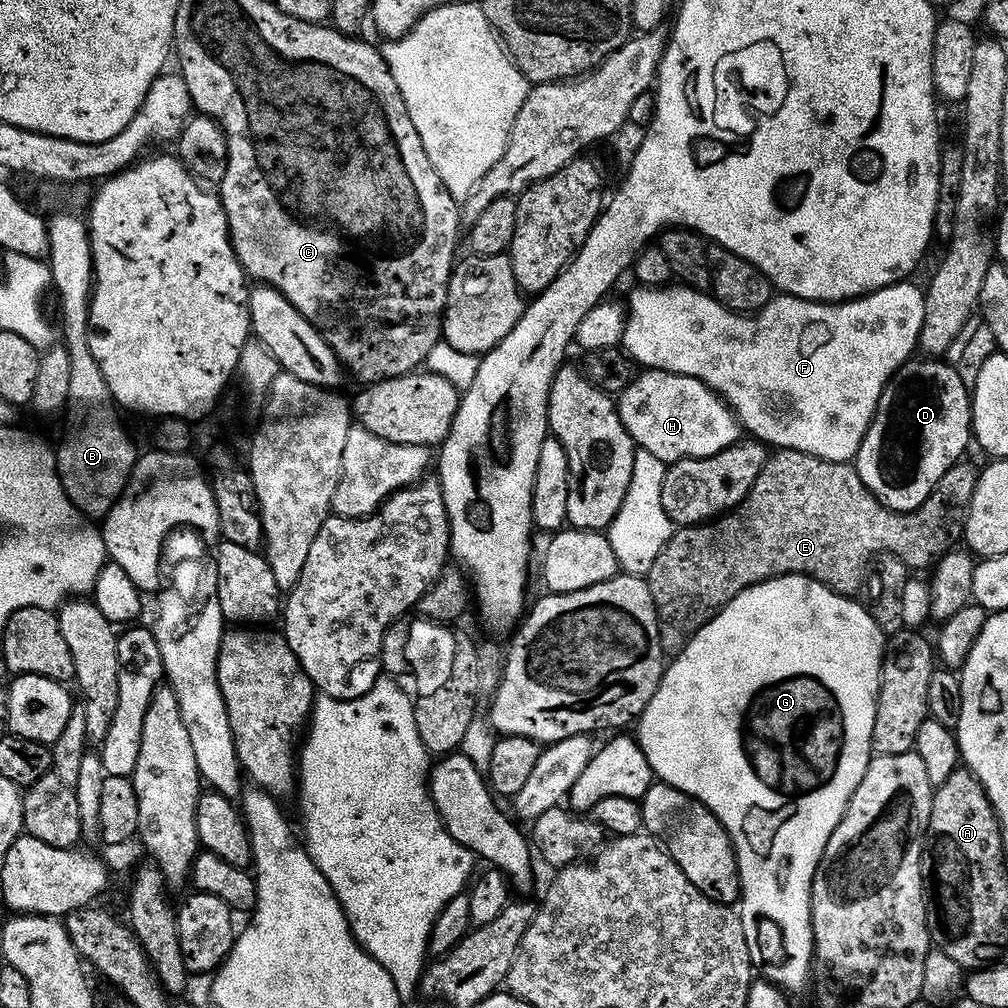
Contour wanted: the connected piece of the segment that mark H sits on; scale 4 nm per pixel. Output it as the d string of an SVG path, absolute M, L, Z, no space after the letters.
M649 368L641 373L641 376L640 373L633 375L616 400L616 409L622 418L622 426L626 426L637 449L654 454L654 458L658 458L667 466L673 464L675 460L684 460L688 456L702 458L710 454L718 454L718 450L735 444L741 439L740 421L736 419L732 409L724 403L722 397L711 392L702 382L698 382L698 378L690 378L657 368Z

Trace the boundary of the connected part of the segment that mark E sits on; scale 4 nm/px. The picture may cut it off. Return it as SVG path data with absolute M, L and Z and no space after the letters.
M782 448L773 451L769 455L768 460L762 466L762 470L758 474L758 478L754 478L754 486L750 486L750 490L746 494L746 498L742 498L740 504L735 504L733 508L727 512L710 520L705 520L699 524L689 524L680 526L673 531L672 537L666 542L666 546L662 546L662 550L658 554L658 558L654 558L654 562L650 566L650 570L646 573L646 579L650 586L650 594L654 598L654 610L658 618L658 638L660 645L665 654L675 654L681 652L688 644L690 637L705 624L707 620L711 620L721 608L725 608L730 601L736 597L739 592L746 590L751 584L760 584L764 580L772 580L776 576L809 576L811 580L822 582L830 590L834 590L843 596L852 596L861 591L866 575L866 569L869 560L873 556L881 552L889 552L898 558L902 558L902 562L910 570L916 568L931 569L936 561L953 547L955 540L959 541L964 534L964 518L968 511L968 503L974 494L974 486L980 477L980 468L972 465L968 458L961 459L954 466L950 466L950 470L946 470L946 474L942 474L942 478L934 486L934 490L926 498L926 502L922 502L922 506L918 506L909 512L896 512L893 508L888 508L876 497L868 487L862 482L862 478L856 473L855 467L851 463L842 460L827 460L821 456L815 456L809 452L802 450L794 450L793 448Z

